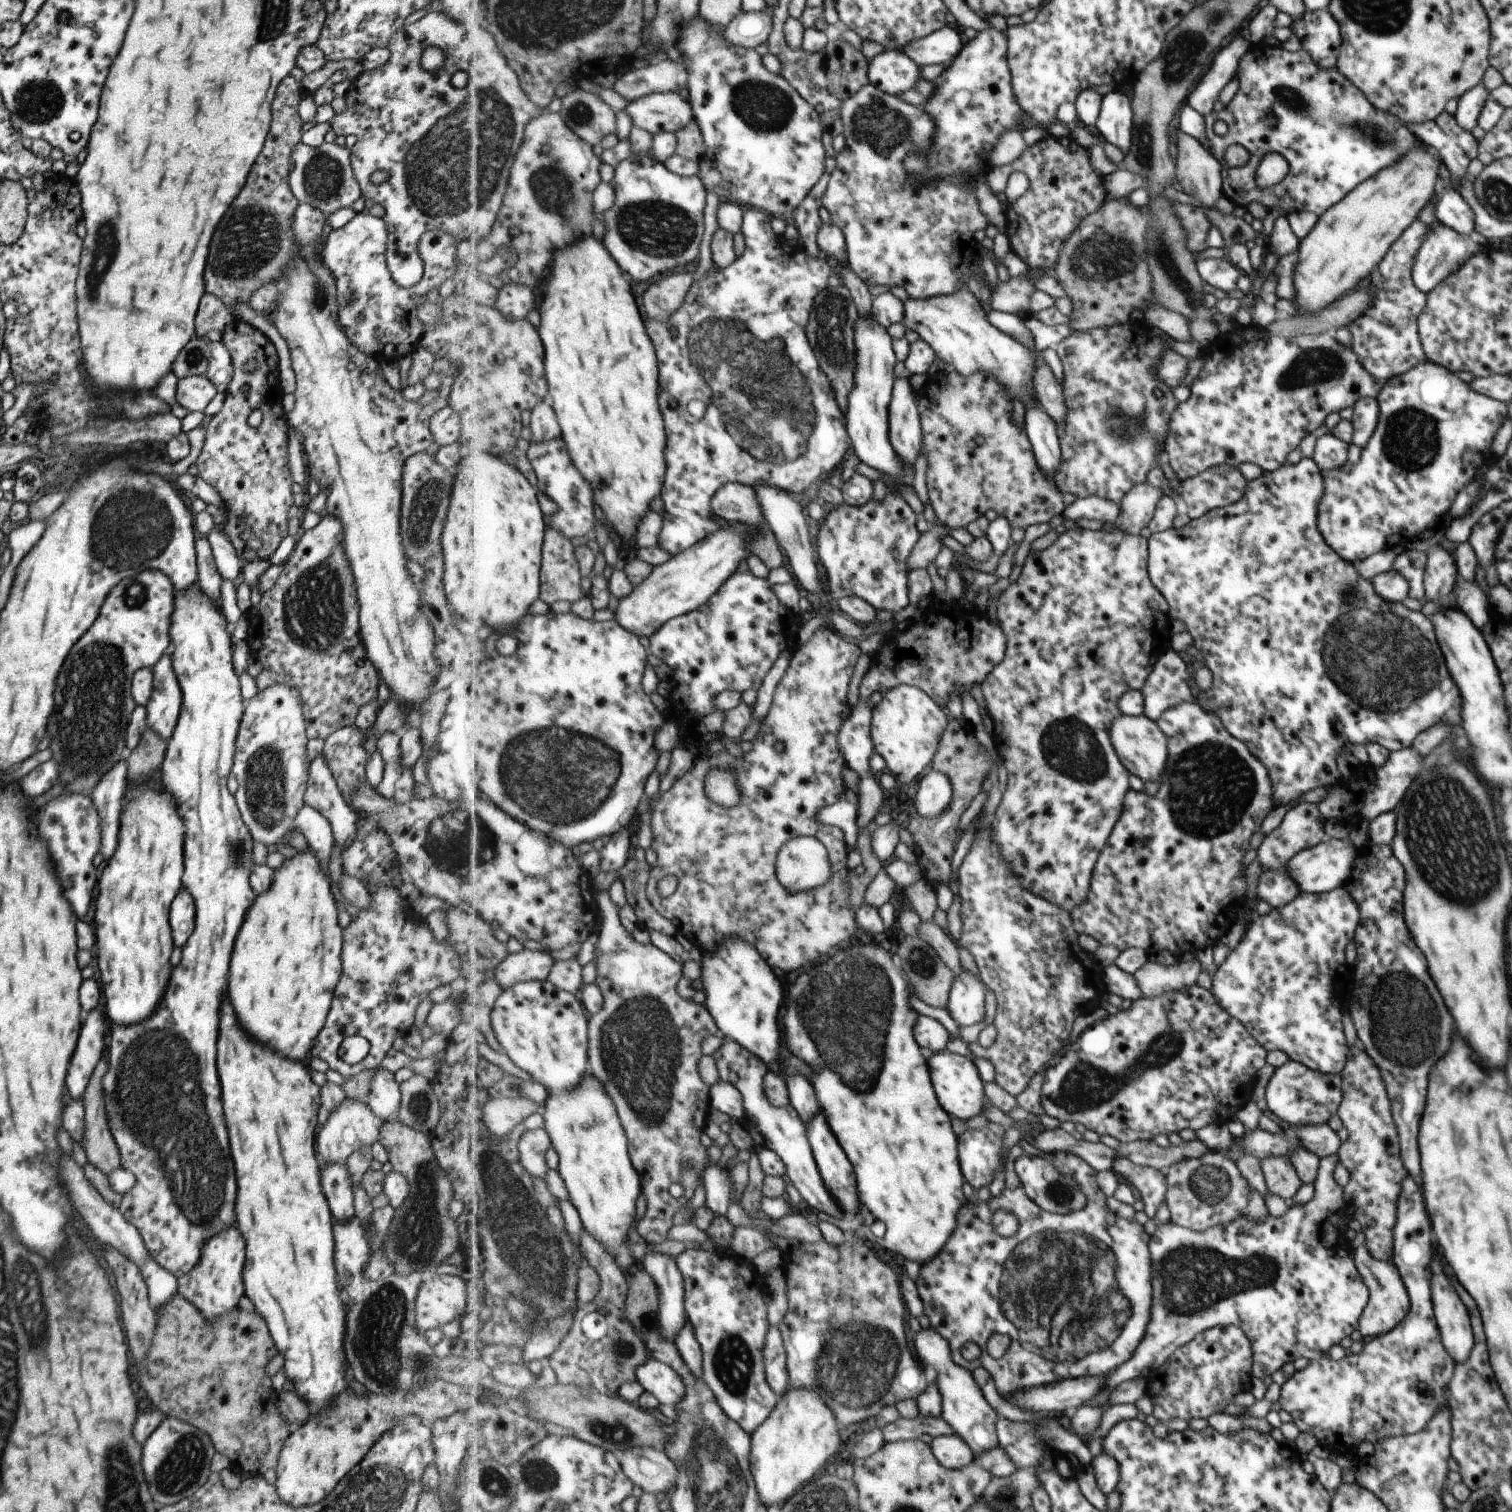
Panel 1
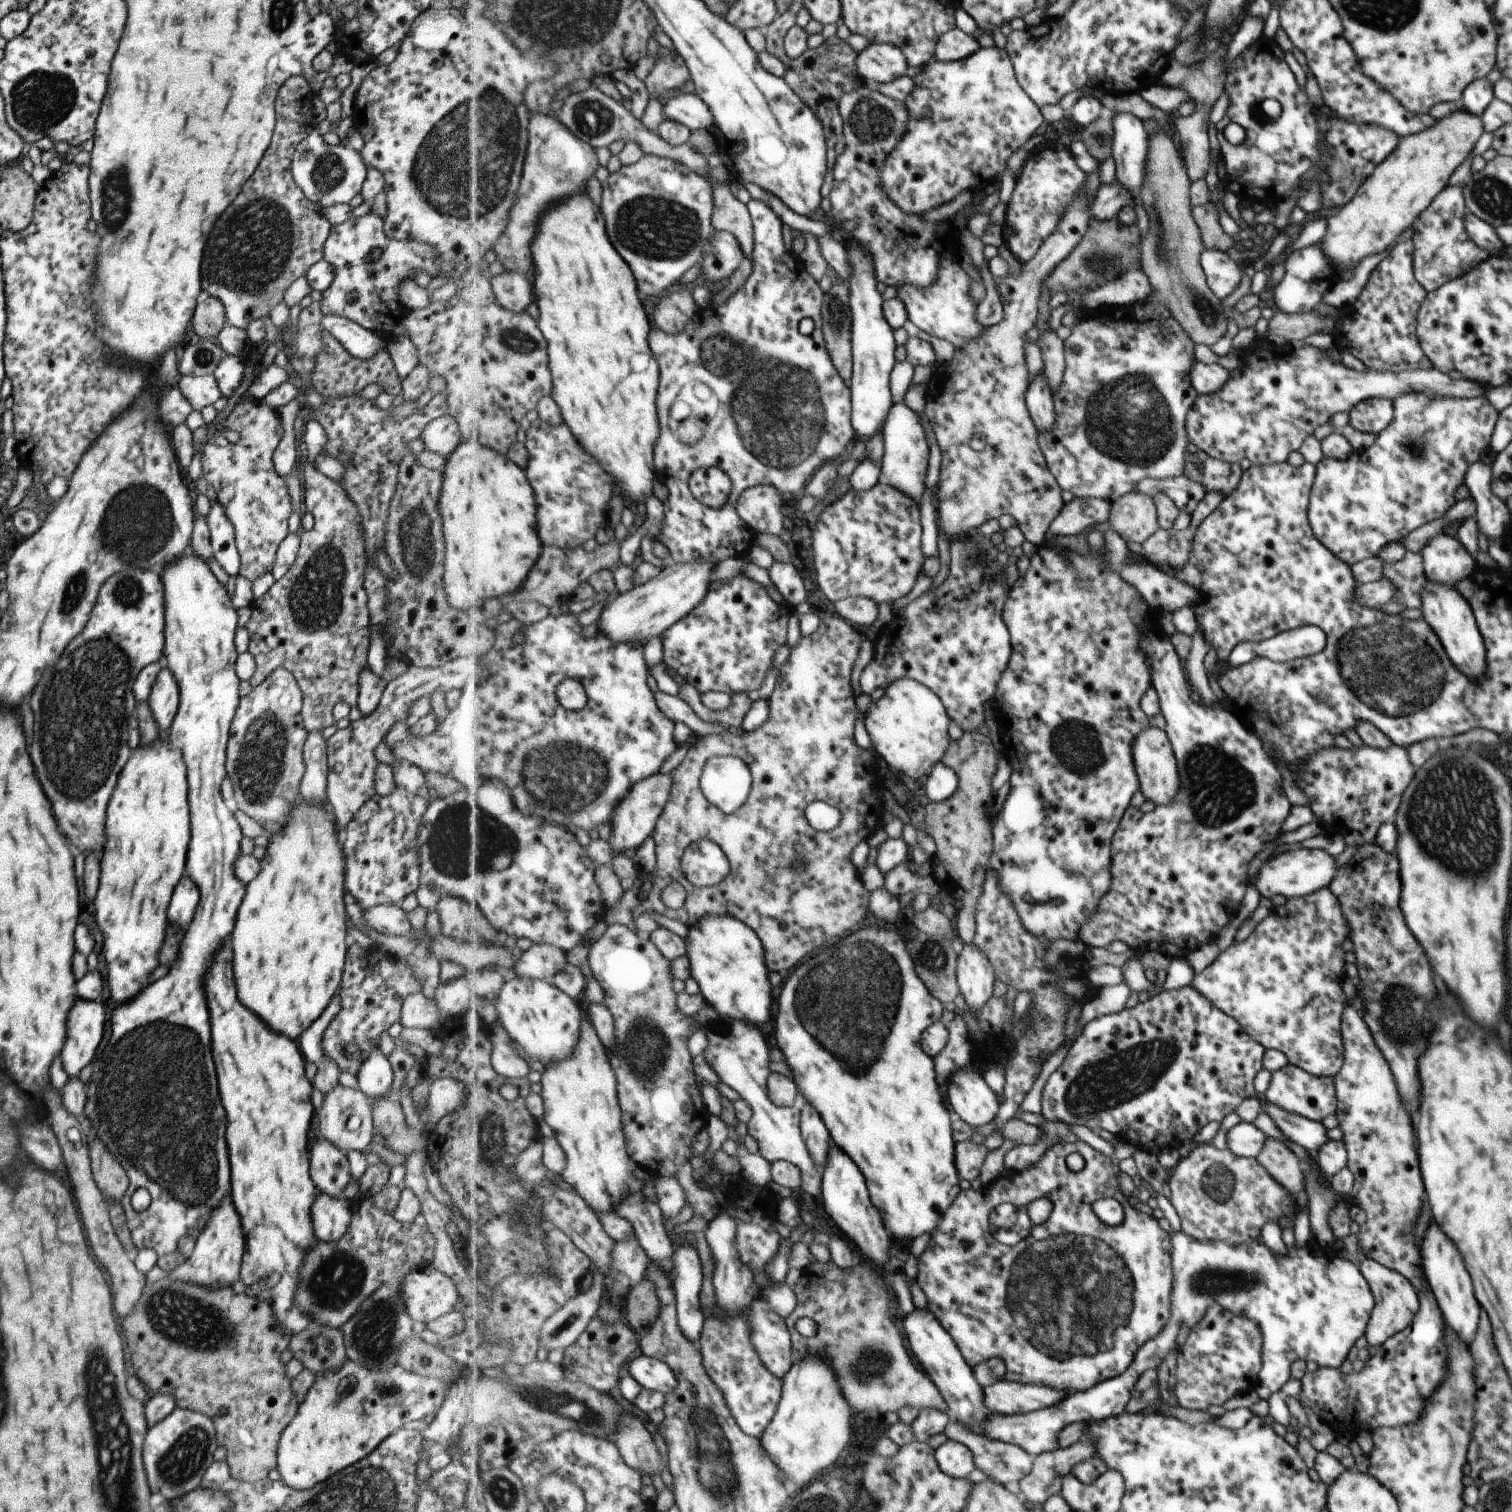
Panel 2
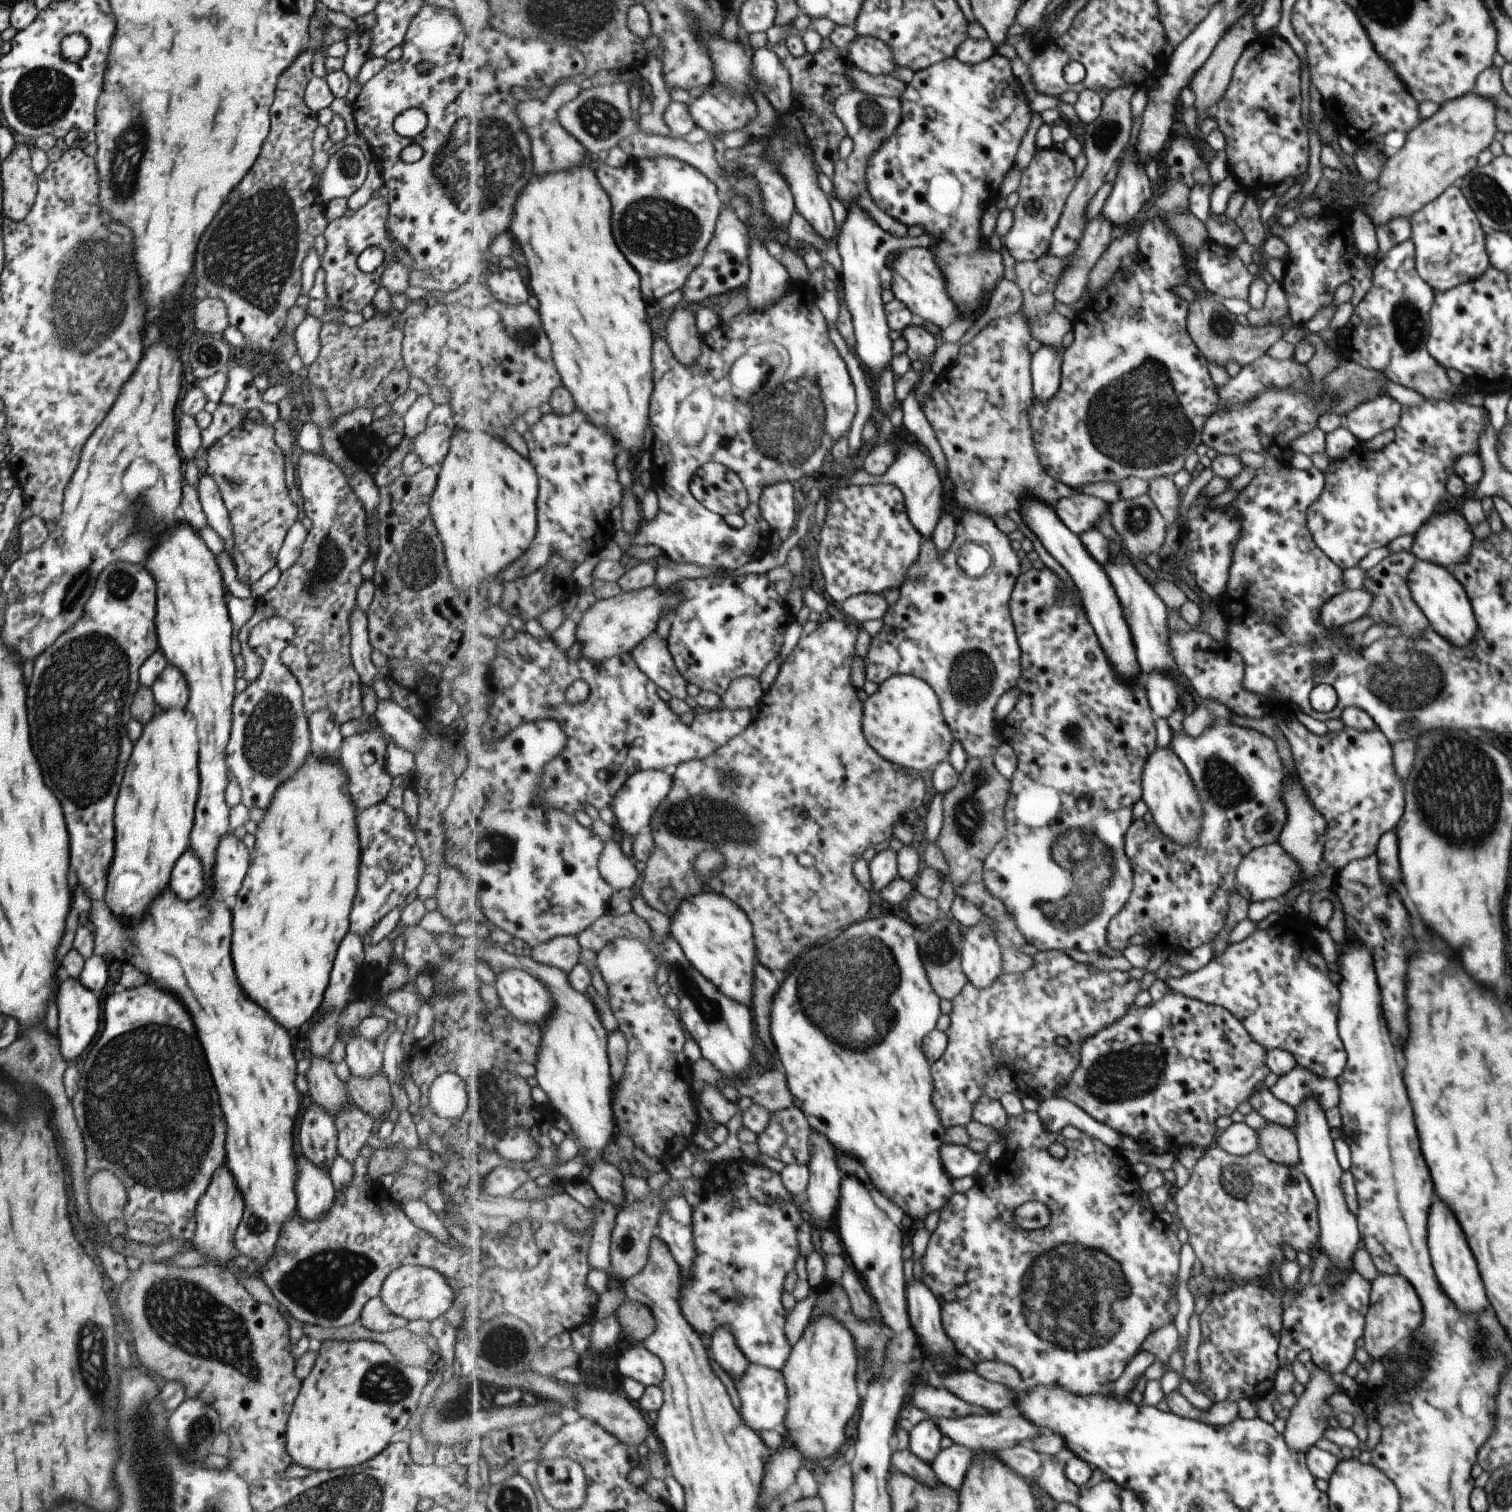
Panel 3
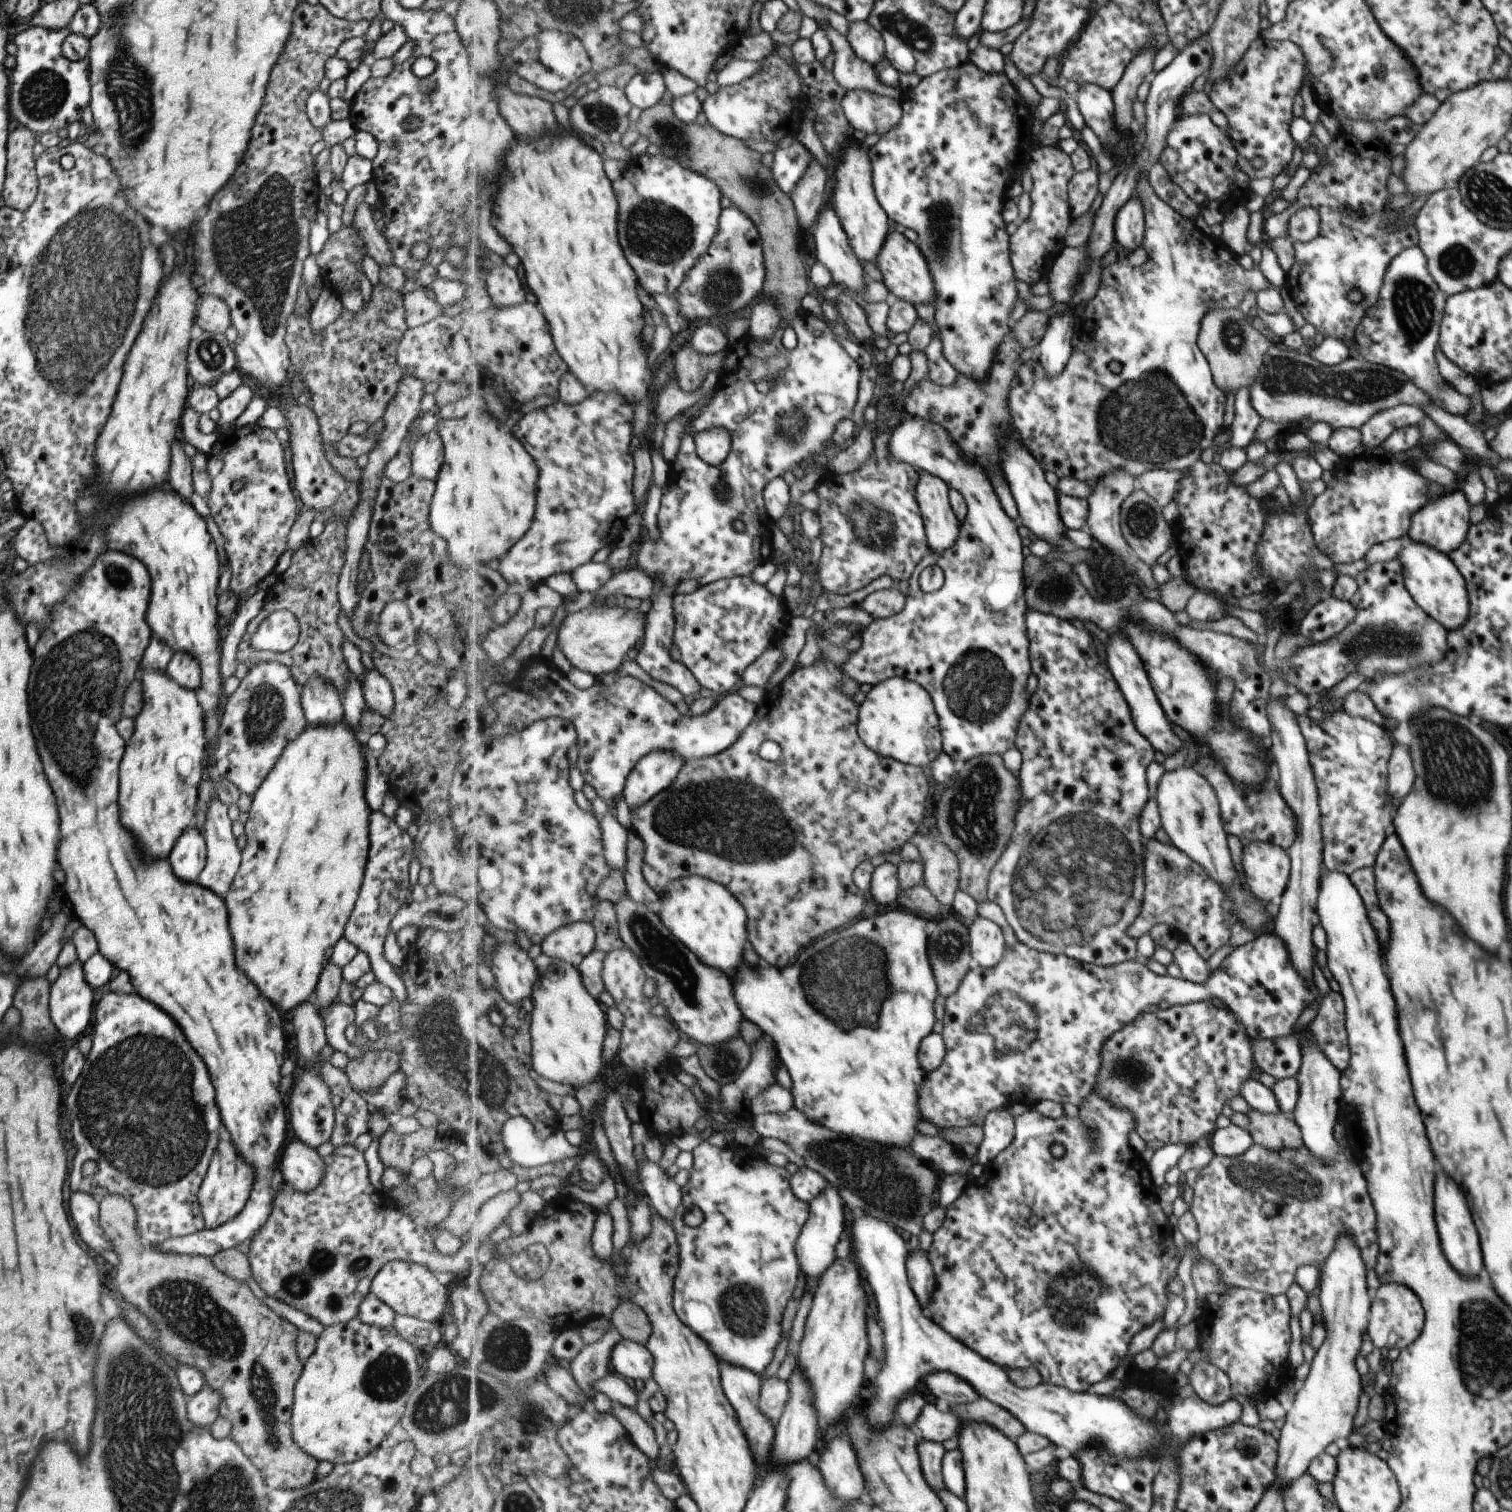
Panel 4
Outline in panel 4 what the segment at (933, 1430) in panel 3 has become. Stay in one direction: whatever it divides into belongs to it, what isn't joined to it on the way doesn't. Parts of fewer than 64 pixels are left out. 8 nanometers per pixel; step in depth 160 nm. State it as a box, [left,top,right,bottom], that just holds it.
[919,1438,946,1493]

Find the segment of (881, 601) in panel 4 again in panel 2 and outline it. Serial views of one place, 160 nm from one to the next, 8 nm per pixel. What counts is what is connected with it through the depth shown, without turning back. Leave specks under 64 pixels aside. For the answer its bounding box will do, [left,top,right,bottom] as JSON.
[836,597,879,630]

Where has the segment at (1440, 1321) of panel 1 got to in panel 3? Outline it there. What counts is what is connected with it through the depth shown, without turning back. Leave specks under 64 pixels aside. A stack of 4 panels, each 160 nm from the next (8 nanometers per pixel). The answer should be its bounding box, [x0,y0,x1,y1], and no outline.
[1427,1200,1487,1314]

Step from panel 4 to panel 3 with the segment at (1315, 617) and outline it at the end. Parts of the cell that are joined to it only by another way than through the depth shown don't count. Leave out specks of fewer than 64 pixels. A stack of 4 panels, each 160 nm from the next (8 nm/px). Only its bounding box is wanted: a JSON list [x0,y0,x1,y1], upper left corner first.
[1319,589,1372,628]

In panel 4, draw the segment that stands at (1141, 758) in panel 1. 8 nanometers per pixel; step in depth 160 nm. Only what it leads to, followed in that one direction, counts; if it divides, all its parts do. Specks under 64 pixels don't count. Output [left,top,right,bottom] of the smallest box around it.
[1156,766,1273,934]

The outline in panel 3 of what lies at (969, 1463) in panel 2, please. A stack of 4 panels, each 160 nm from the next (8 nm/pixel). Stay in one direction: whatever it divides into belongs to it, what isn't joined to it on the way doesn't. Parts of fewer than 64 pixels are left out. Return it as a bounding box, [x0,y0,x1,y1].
[931,1443,975,1493]

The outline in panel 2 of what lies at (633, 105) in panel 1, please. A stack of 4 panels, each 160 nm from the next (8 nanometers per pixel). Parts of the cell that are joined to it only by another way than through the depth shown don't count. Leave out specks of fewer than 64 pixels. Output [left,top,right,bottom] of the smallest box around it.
[664,92,714,131]

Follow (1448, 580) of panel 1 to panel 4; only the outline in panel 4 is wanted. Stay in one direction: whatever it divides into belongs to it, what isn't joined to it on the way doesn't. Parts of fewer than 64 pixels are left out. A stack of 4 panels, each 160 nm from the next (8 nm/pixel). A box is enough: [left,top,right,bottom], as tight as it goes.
[1408,489,1469,554]

